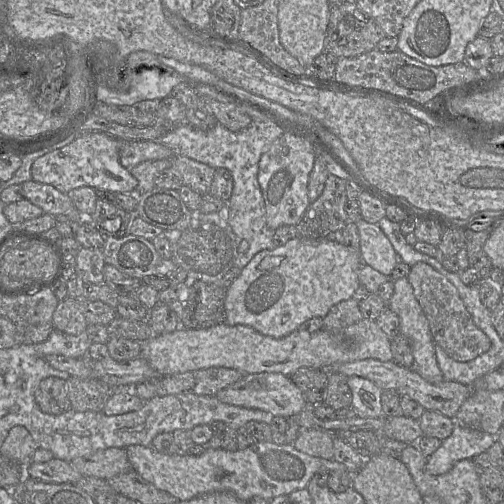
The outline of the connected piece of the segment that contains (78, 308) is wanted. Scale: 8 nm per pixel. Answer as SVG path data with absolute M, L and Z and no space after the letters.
M65 298L56 306L52 315L54 330L69 335L79 335L88 325L83 313L83 299Z

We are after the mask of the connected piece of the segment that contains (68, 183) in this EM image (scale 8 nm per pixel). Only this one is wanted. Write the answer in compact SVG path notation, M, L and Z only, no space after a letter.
M79 132L74 141L37 158L31 166L32 180L53 186L63 193L91 187L114 193L135 194L137 179L120 163L120 141L100 132Z

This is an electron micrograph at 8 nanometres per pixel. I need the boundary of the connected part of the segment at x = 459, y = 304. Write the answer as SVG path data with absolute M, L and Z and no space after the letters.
M425 262L411 267L408 275L414 296L429 322L435 344L458 362L468 362L487 352L491 346L488 336L479 329L467 311L456 287L441 273Z

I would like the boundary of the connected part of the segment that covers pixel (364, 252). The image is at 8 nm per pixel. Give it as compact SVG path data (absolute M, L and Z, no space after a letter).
M364 219L355 222L359 232L362 261L378 272L390 276L397 263L402 262L391 242L377 224Z

